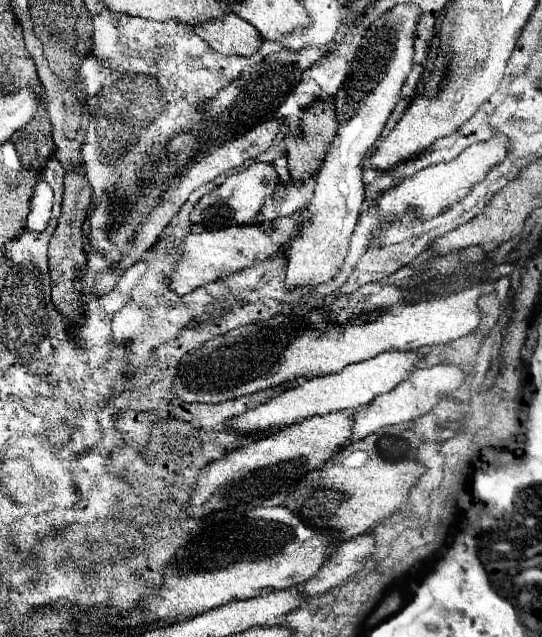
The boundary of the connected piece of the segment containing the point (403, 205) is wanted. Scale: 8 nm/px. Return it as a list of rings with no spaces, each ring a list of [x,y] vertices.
[[[494,136],[486,142],[478,142],[472,144],[470,148],[466,148],[460,156],[456,156],[452,162],[442,162],[442,164],[434,164],[428,166],[420,172],[416,172],[410,178],[404,178],[396,188],[388,190],[380,202],[378,202],[378,214],[384,222],[388,222],[390,218],[398,218],[402,214],[406,214],[408,210],[414,210],[420,214],[420,220],[428,220],[432,216],[436,216],[440,210],[444,210],[446,206],[458,202],[476,182],[480,182],[486,172],[490,168],[494,168],[496,164],[500,164],[504,160],[508,152],[508,142],[500,136]]]

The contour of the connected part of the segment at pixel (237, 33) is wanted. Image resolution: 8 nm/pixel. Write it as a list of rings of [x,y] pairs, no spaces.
[[[228,12],[220,20],[206,20],[188,26],[188,30],[196,32],[202,40],[206,40],[216,52],[226,56],[250,56],[260,46],[260,34],[240,16]]]

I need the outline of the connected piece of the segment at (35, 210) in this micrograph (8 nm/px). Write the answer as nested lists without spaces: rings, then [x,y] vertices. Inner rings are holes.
[[[38,180],[34,184],[34,192],[30,198],[30,212],[26,216],[26,228],[34,232],[44,230],[50,220],[50,210],[52,210],[52,188],[44,180]]]

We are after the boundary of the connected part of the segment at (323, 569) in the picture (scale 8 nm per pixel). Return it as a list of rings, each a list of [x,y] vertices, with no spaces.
[[[368,534],[340,542],[330,552],[328,560],[320,566],[316,576],[298,586],[298,594],[302,598],[314,598],[328,592],[330,588],[338,586],[352,574],[360,572],[364,568],[364,562],[372,556],[372,552],[374,552],[374,540]]]

